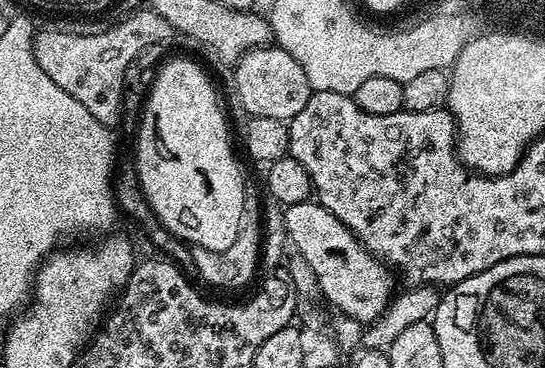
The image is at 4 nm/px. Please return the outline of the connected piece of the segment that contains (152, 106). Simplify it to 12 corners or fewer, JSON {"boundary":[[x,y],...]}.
{"boundary":[[198,62],[157,71],[134,164],[208,255],[238,239],[244,173]]}

